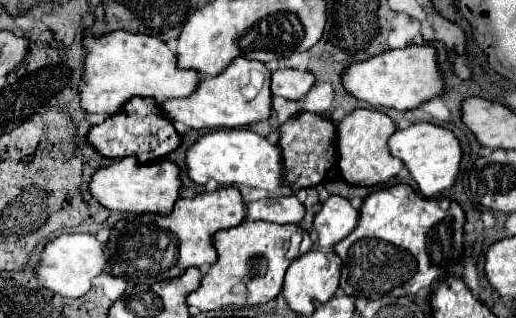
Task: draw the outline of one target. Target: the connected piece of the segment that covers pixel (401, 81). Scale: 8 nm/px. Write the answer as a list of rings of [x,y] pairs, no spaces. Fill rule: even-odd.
[[[407,46],[399,50],[387,50],[361,62],[353,62],[341,70],[341,84],[345,90],[373,106],[385,106],[395,110],[413,110],[425,100],[443,92],[443,78],[435,62],[435,50],[431,46]]]

